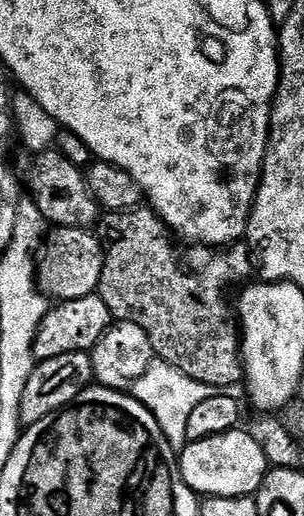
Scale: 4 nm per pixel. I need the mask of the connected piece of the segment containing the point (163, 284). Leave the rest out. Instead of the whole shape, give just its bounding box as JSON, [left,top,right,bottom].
[99,205,255,389]

